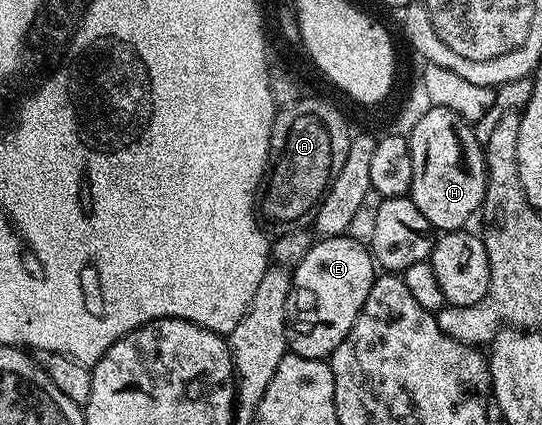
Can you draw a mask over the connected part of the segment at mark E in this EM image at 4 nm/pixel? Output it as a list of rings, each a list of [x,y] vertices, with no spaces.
[[[347,234],[327,236],[319,239],[304,254],[300,263],[292,269],[294,289],[290,292],[286,307],[286,343],[289,351],[296,356],[326,360],[344,342],[348,330],[352,330],[352,322],[356,322],[356,314],[364,306],[364,298],[368,298],[368,290],[372,290],[376,279],[376,265],[369,247],[356,242]]]

